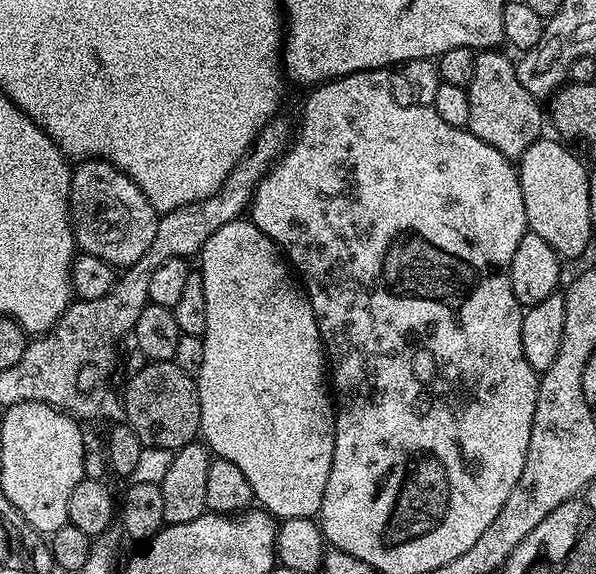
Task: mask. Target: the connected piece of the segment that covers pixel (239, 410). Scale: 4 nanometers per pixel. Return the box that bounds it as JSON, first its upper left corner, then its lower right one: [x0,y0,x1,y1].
[194,219,336,519]

